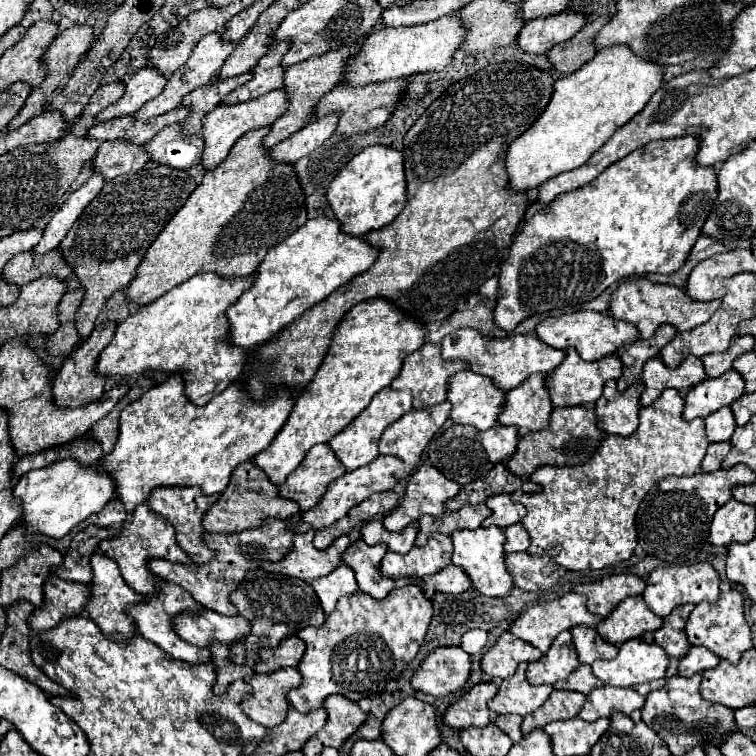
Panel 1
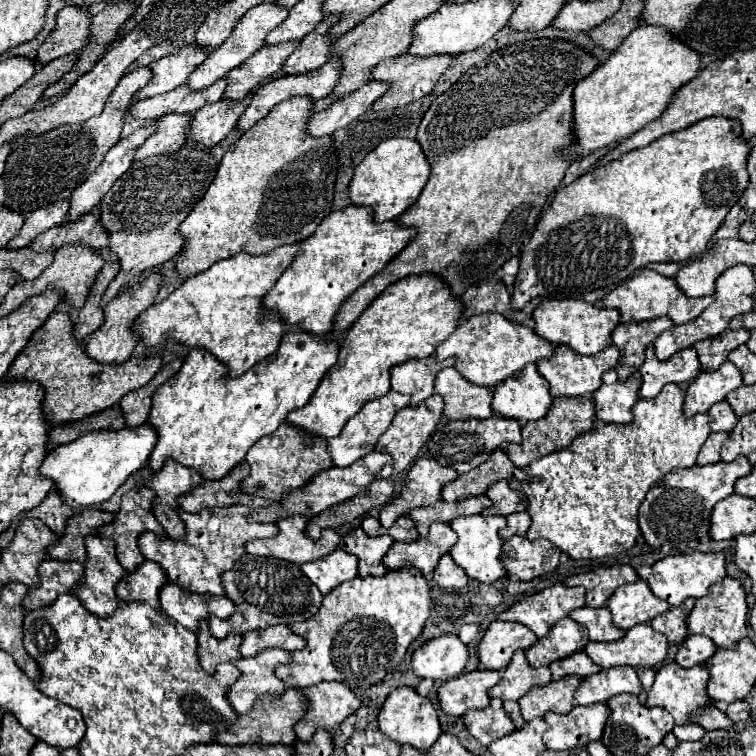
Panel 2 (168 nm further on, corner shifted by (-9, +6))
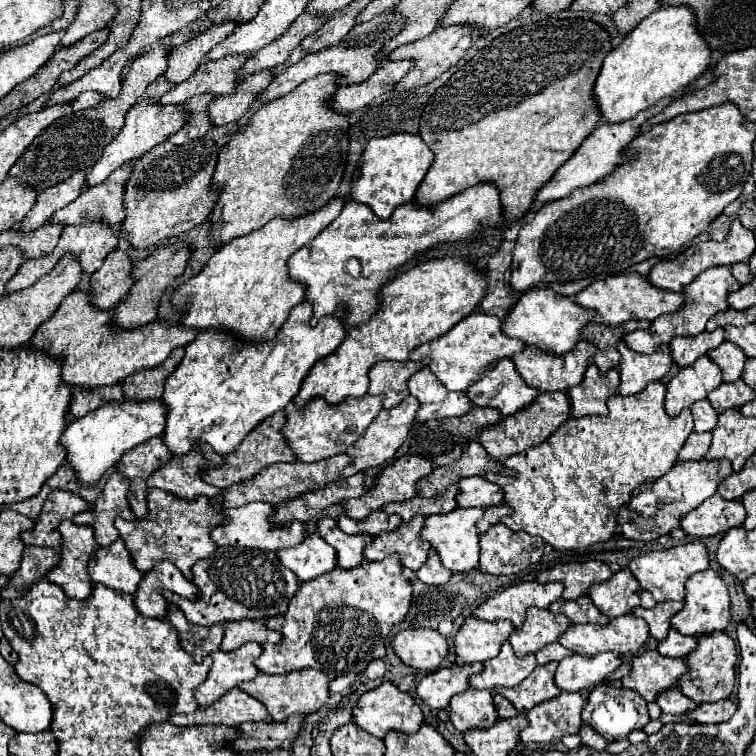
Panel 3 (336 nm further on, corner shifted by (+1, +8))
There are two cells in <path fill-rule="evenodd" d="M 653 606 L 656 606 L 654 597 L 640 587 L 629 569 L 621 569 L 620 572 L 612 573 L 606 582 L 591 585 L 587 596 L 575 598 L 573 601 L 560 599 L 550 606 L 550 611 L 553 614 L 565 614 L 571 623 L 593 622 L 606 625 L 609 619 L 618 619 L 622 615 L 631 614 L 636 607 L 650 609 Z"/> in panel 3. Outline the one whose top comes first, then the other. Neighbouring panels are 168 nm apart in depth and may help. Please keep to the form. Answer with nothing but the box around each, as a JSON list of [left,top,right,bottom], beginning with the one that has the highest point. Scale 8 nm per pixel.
[[587,569,656,619],[550,596,609,625]]

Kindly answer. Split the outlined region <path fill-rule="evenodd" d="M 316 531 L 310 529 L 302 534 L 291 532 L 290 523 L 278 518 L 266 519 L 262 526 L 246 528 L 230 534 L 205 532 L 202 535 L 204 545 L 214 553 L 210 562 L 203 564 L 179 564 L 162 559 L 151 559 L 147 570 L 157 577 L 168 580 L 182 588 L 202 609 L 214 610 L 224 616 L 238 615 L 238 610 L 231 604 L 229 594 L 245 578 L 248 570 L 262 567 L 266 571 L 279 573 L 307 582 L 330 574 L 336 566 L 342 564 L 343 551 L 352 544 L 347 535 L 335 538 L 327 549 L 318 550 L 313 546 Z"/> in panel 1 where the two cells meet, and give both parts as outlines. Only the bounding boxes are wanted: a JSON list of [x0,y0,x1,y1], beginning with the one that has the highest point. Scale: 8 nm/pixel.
[[147,518,293,616],[262,529,352,582]]

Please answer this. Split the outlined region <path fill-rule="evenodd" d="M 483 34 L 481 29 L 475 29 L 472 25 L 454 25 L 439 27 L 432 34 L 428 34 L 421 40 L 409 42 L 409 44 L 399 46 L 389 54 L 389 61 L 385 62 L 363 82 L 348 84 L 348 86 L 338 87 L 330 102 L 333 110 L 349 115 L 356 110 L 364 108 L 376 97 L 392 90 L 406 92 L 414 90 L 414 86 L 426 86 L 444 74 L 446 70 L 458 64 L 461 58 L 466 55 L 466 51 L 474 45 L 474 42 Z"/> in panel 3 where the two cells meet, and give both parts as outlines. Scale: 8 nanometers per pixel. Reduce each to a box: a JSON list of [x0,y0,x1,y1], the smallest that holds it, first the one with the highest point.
[[389,25,483,92],[329,58,415,115]]

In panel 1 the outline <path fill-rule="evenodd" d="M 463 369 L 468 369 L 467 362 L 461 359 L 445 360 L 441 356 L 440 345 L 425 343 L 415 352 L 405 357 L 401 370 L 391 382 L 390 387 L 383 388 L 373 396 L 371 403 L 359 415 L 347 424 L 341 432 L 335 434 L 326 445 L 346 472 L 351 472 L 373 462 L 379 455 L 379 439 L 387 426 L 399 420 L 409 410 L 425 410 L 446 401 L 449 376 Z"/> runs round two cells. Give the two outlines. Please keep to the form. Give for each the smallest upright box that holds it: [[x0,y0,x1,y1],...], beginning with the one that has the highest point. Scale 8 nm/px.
[[390,343,468,410],[326,387,412,472]]

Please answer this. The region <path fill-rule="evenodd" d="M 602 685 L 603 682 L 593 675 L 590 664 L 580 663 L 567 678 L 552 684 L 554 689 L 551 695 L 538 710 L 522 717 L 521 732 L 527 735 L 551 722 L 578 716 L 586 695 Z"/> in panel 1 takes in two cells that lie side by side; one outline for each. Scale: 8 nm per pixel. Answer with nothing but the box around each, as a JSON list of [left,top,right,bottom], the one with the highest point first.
[[552,663,603,695],[521,689,586,735]]

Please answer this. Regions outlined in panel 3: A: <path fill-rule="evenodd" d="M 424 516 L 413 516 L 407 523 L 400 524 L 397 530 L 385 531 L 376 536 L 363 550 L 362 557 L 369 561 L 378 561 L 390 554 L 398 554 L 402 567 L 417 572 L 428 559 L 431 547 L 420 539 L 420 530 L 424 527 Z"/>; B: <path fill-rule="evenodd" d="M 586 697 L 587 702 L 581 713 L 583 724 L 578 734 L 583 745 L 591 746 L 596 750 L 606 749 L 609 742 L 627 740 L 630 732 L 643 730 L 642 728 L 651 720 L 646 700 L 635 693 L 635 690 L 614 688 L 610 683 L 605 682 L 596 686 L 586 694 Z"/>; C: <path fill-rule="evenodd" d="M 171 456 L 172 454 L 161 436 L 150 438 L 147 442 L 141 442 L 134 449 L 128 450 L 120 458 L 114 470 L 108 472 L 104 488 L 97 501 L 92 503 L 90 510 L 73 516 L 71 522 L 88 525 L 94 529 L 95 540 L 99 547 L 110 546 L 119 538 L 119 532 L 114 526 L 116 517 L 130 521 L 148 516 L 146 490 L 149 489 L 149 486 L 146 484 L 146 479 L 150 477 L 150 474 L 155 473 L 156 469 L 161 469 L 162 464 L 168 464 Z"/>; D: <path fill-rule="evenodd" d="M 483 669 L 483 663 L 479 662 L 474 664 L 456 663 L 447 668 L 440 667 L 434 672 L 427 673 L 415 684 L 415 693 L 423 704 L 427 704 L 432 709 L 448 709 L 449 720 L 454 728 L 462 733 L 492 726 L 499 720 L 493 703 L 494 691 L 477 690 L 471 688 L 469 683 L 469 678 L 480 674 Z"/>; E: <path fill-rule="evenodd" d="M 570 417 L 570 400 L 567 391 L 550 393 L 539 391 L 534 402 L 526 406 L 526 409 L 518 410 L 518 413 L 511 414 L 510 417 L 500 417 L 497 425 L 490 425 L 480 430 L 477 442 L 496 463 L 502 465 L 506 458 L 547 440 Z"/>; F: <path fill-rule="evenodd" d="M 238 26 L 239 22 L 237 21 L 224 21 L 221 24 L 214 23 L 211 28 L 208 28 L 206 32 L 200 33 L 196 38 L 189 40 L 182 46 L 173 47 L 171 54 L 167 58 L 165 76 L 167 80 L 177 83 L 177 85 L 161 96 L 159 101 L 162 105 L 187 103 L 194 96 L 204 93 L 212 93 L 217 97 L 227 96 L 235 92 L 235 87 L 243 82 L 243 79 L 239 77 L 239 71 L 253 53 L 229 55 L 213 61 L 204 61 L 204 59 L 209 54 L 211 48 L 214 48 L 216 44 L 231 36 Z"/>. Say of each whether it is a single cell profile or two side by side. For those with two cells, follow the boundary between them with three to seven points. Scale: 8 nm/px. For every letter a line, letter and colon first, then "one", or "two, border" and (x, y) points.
A: one
B: two, border (583, 723), (593, 727), (608, 742)
C: two, border (114, 470), (118, 470), (129, 483), (126, 492), (127, 504), (135, 518)
D: two, border (469, 687), (456, 693), (449, 700), (448, 708)
E: one
F: two, border (204, 62), (191, 76), (177, 84)

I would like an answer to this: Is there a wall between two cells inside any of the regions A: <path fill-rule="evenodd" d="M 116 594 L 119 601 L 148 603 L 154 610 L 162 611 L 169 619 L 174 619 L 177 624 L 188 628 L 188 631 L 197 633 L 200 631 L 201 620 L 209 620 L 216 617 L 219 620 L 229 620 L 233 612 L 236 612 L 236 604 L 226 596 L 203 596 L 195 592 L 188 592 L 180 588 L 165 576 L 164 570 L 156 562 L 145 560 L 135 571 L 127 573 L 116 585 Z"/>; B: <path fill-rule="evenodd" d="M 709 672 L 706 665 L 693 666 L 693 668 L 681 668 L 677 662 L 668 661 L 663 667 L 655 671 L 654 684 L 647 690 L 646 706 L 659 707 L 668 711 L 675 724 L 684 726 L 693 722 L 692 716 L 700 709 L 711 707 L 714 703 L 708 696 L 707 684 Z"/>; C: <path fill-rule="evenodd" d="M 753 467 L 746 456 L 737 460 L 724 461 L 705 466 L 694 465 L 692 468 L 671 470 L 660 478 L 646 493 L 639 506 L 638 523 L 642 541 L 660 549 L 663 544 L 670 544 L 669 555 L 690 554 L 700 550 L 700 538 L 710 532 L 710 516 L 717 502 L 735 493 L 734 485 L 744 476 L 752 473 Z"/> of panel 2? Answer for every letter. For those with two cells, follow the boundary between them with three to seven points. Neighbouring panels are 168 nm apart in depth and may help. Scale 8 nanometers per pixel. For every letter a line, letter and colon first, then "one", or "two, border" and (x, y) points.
A: two, border (168, 580), (159, 590), (159, 608), (161, 610)
B: one
C: one

